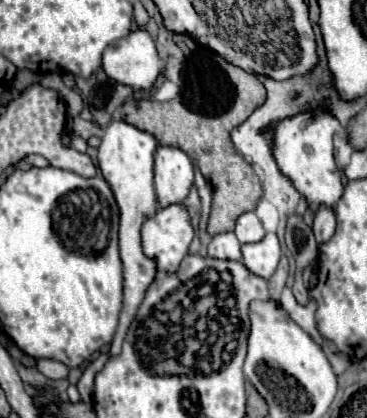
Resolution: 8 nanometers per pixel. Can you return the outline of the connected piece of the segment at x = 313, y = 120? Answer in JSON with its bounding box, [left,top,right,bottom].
[271,106,343,210]

